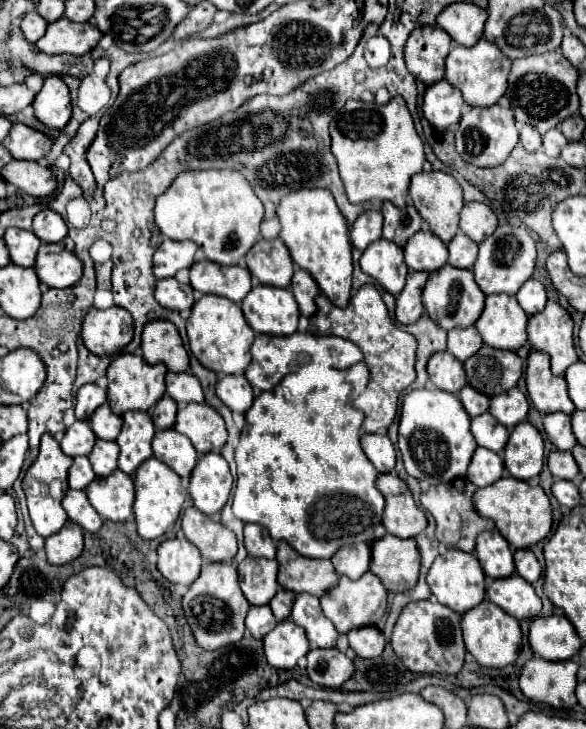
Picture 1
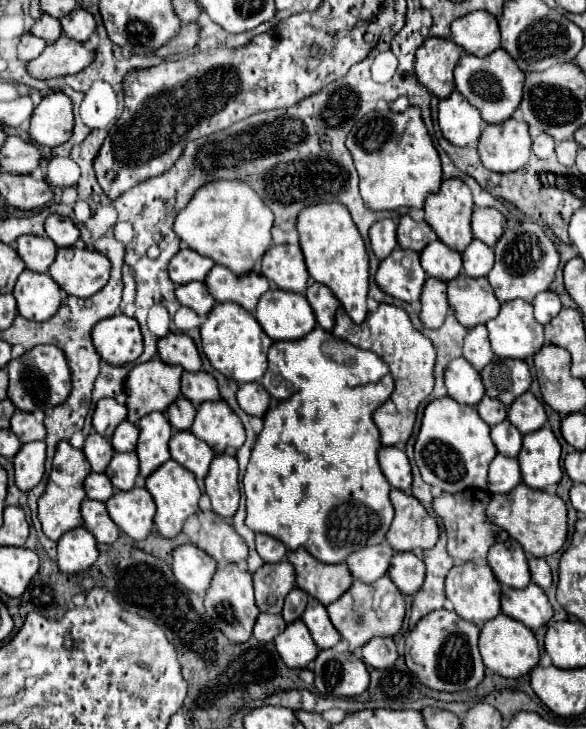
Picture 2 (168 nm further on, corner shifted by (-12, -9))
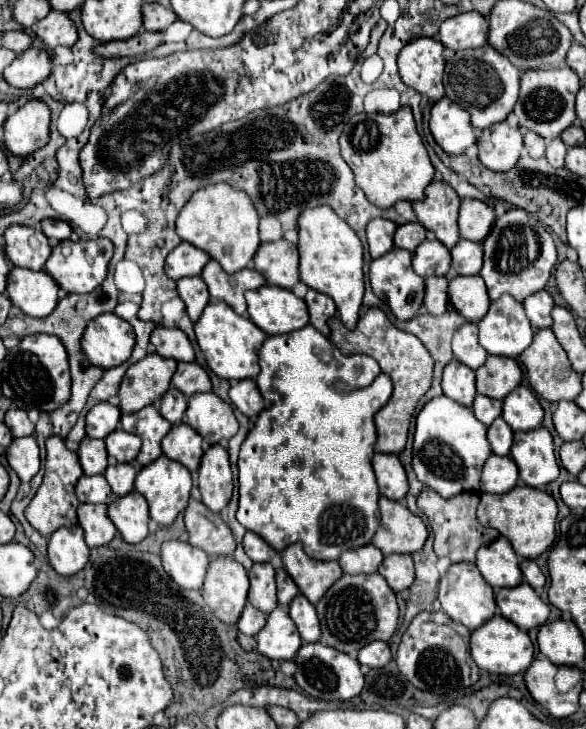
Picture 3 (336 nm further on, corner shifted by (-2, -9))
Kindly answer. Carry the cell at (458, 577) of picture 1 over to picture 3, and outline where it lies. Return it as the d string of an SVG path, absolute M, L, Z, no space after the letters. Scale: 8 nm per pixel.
M460 562L452 564L444 578L440 580L440 592L438 600L442 604L442 610L454 620L464 624L468 630L476 630L482 626L486 620L490 620L496 614L496 604L494 604L494 590L492 586L482 578L474 562Z

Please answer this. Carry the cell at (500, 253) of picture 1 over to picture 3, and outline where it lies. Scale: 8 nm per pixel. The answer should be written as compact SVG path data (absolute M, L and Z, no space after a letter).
M512 208L504 216L496 218L490 236L482 242L484 248L484 266L480 270L482 280L488 286L490 300L498 300L502 294L514 296L518 302L524 302L526 296L540 292L556 264L556 244L550 232L538 222L536 216L528 214L522 208Z

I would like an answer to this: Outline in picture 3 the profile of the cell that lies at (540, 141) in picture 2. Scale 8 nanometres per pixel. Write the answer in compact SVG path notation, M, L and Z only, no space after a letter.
M528 132L526 138L524 138L524 146L526 146L526 150L528 150L528 154L530 154L532 158L540 158L540 156L544 156L546 140L540 138L536 132Z

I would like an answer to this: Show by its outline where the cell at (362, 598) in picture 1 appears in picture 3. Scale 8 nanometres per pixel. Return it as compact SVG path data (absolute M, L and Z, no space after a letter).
M344 574L334 586L322 596L316 606L322 638L320 642L350 656L358 654L358 648L374 640L390 640L398 626L398 604L396 594L390 590L386 580L380 574L370 576L352 576Z

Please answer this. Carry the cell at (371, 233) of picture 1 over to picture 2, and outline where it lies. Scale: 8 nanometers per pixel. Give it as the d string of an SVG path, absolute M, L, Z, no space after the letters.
M380 220L370 228L370 248L378 260L384 260L396 248L396 224L392 220Z

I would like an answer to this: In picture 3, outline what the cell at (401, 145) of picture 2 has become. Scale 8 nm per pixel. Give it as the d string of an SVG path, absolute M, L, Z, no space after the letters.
M402 106L394 114L358 114L340 136L342 156L350 164L356 184L378 208L390 208L398 200L422 200L424 188L434 178L434 166L416 130L412 110Z

